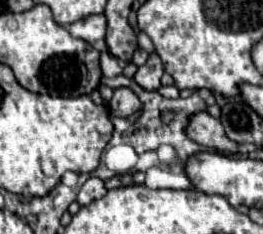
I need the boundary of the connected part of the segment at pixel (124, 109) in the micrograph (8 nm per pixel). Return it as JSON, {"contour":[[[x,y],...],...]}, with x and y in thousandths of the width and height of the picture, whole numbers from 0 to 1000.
{"contour":[[[449,376],[449,385],[433,385],[433,419],[411,436],[411,462],[418,462],[426,496],[487,504],[517,470],[540,462],[540,436],[525,427],[525,410],[494,376]]]}

